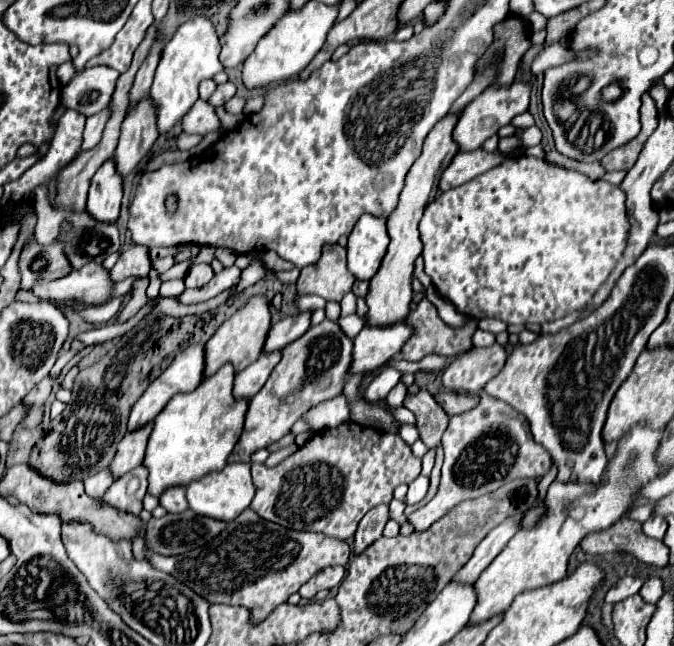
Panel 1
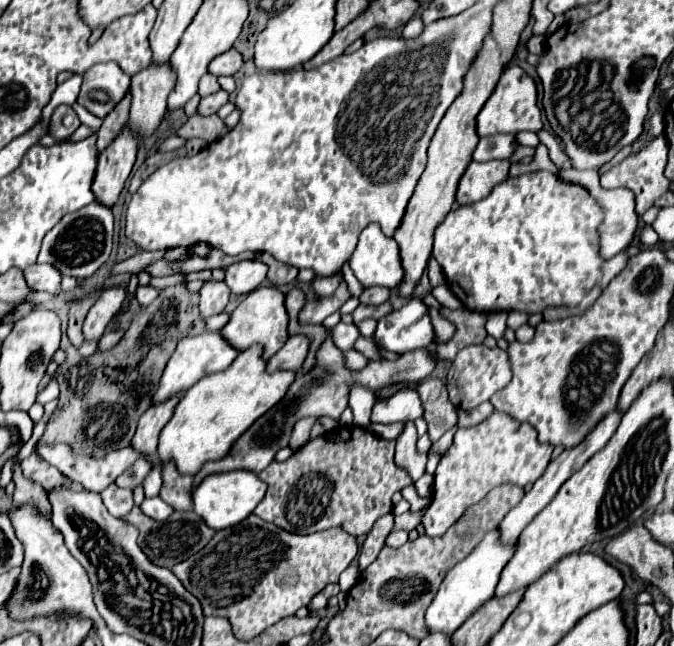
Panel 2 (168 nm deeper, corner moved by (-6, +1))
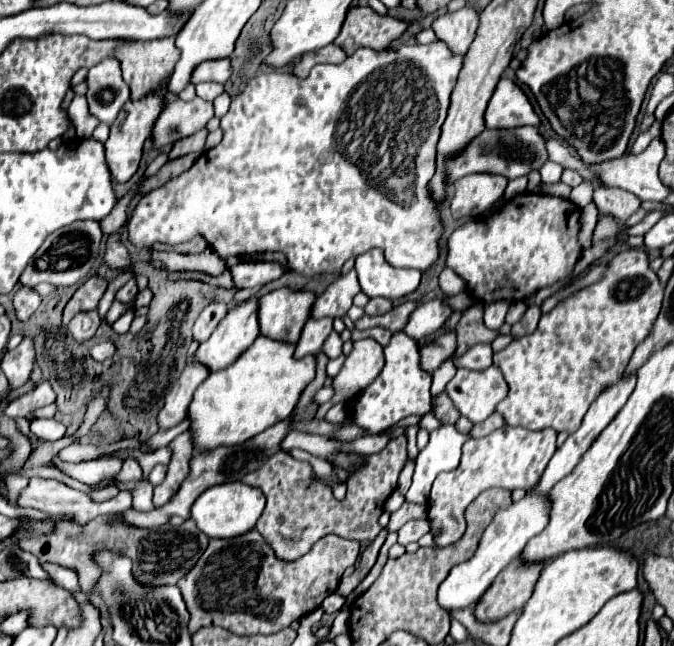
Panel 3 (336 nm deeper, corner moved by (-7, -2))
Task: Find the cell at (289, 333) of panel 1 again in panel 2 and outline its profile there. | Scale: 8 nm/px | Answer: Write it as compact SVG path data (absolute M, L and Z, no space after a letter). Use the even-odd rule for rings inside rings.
M342 283L332 297L324 297L324 299L316 299L312 303L306 303L298 315L298 321L310 323L310 325L320 325L328 315L338 311L346 299L350 299L350 295L348 295L348 287Z

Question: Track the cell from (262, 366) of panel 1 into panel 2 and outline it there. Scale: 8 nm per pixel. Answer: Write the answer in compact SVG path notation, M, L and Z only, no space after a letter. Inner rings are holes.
M292 335L288 337L288 341L284 343L284 347L272 355L266 363L266 371L268 373L276 373L276 371L300 371L302 369L302 363L304 363L304 357L308 353L308 345L310 341L302 335Z

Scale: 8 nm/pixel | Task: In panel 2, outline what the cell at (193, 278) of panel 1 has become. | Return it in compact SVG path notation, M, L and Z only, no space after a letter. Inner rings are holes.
M204 281L200 289L200 313L204 319L208 319L214 313L224 311L228 303L228 287L224 281Z

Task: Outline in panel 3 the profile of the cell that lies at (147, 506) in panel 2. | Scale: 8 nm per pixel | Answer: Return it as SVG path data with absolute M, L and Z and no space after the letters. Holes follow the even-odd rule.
M114 480L110 485L115 485L120 491L129 491L133 496L133 508L135 510L152 510L153 489L149 480L135 480L129 482L119 482Z

